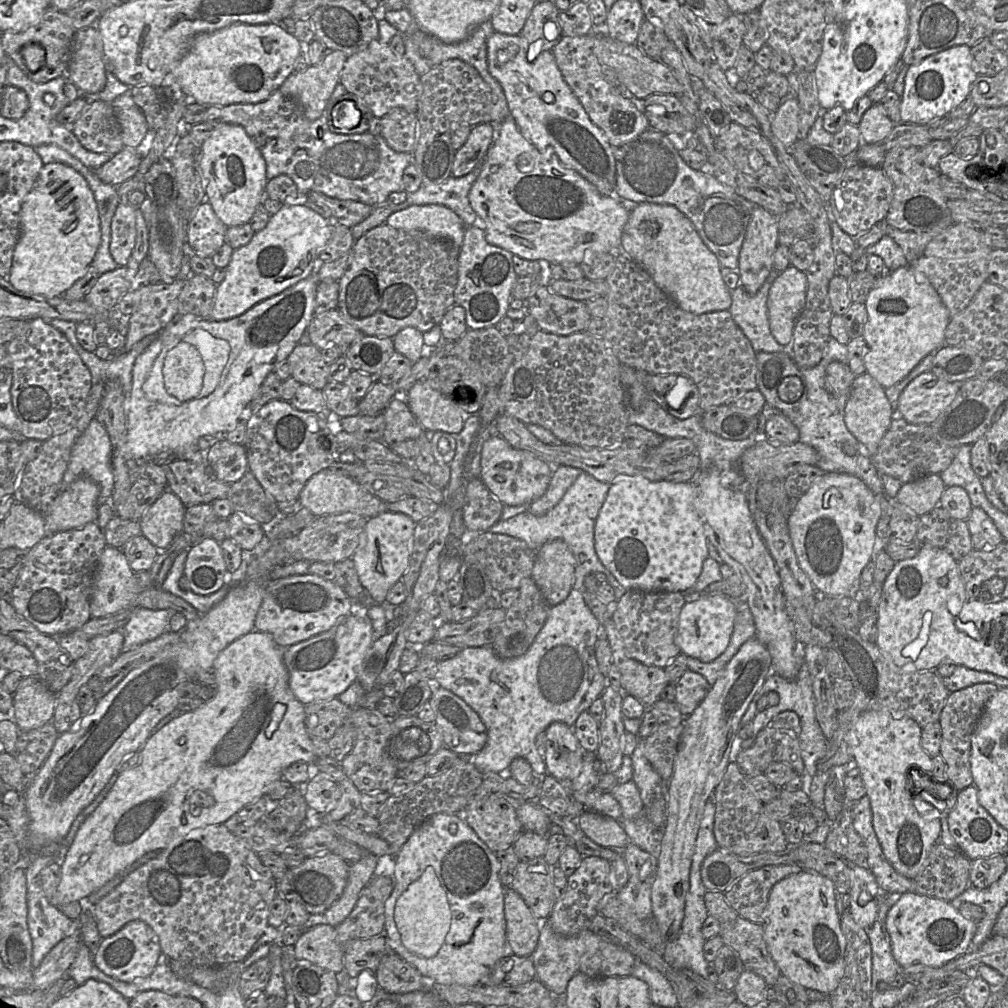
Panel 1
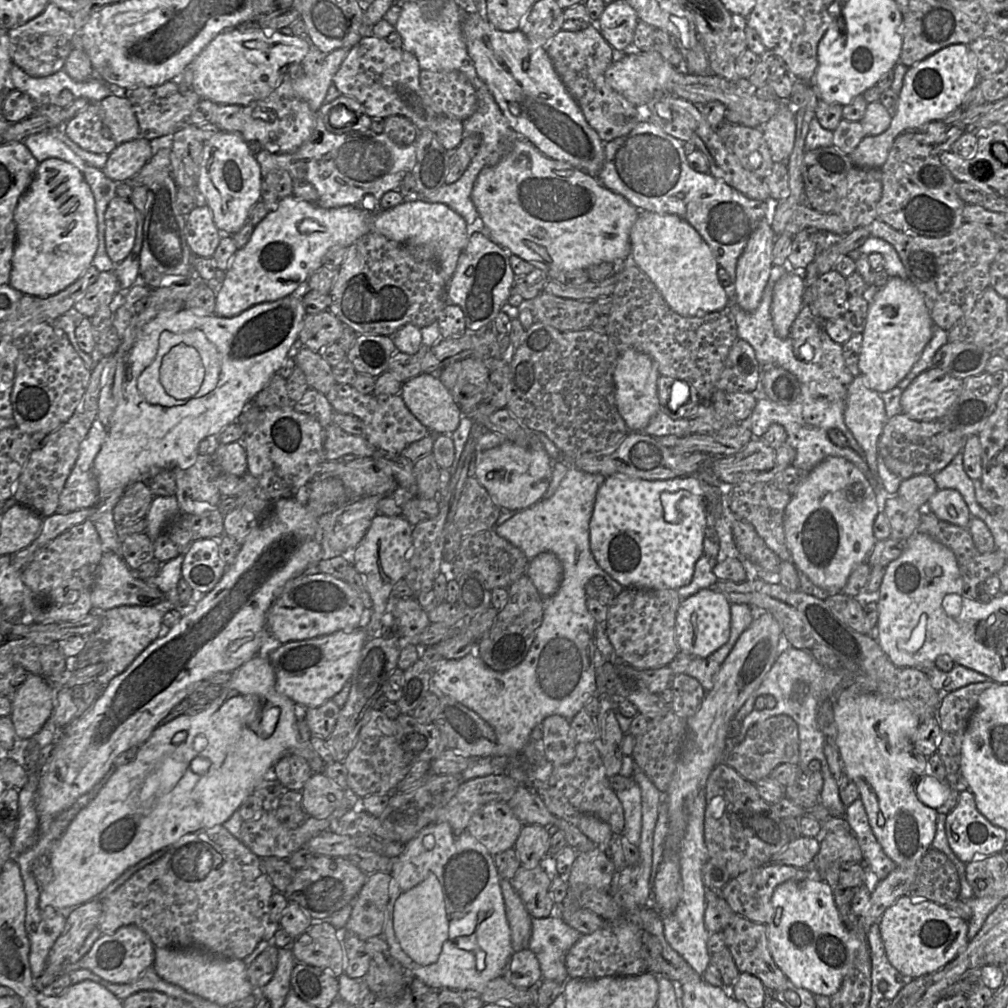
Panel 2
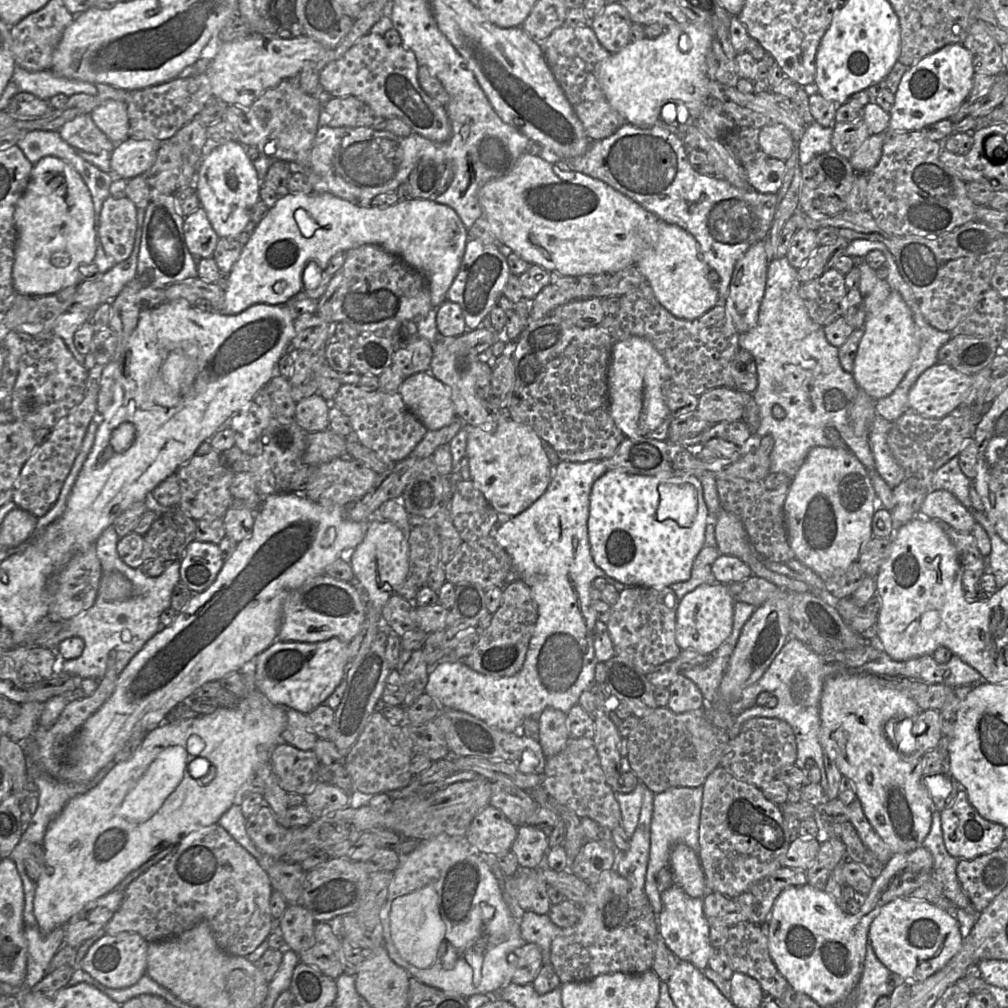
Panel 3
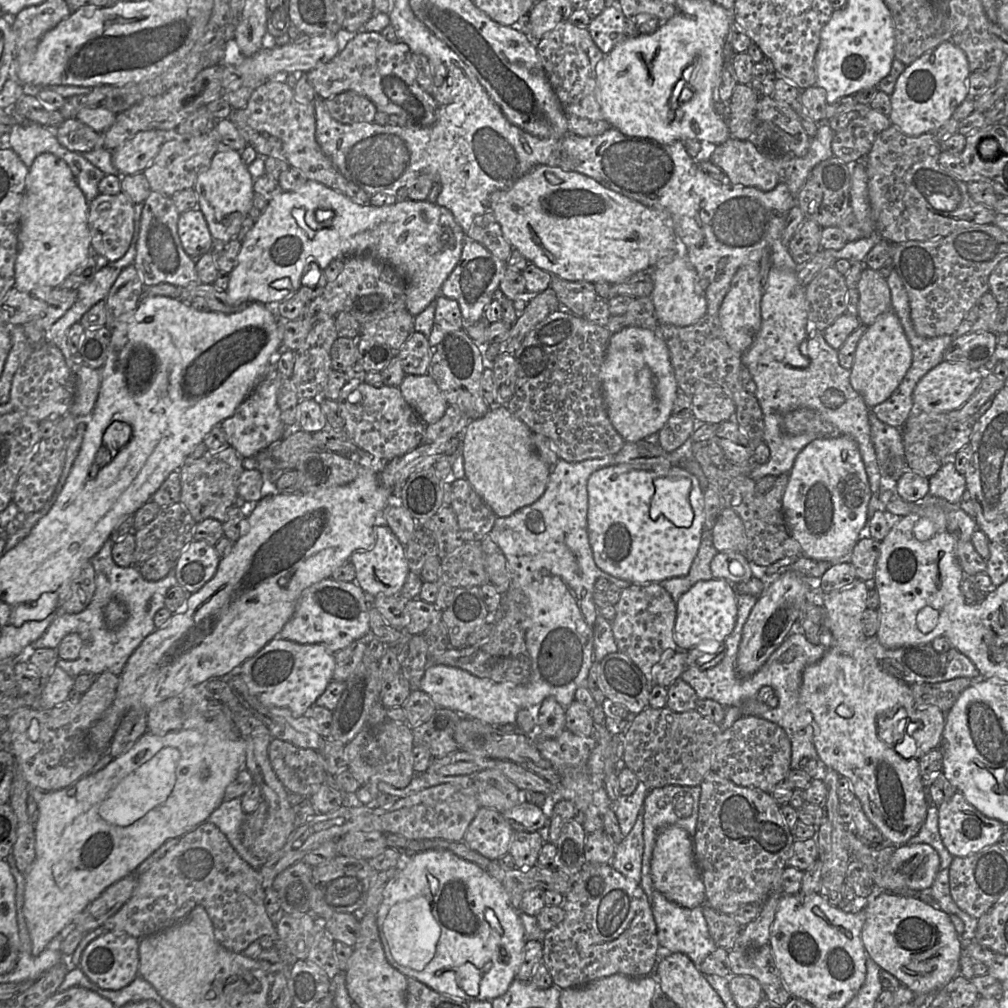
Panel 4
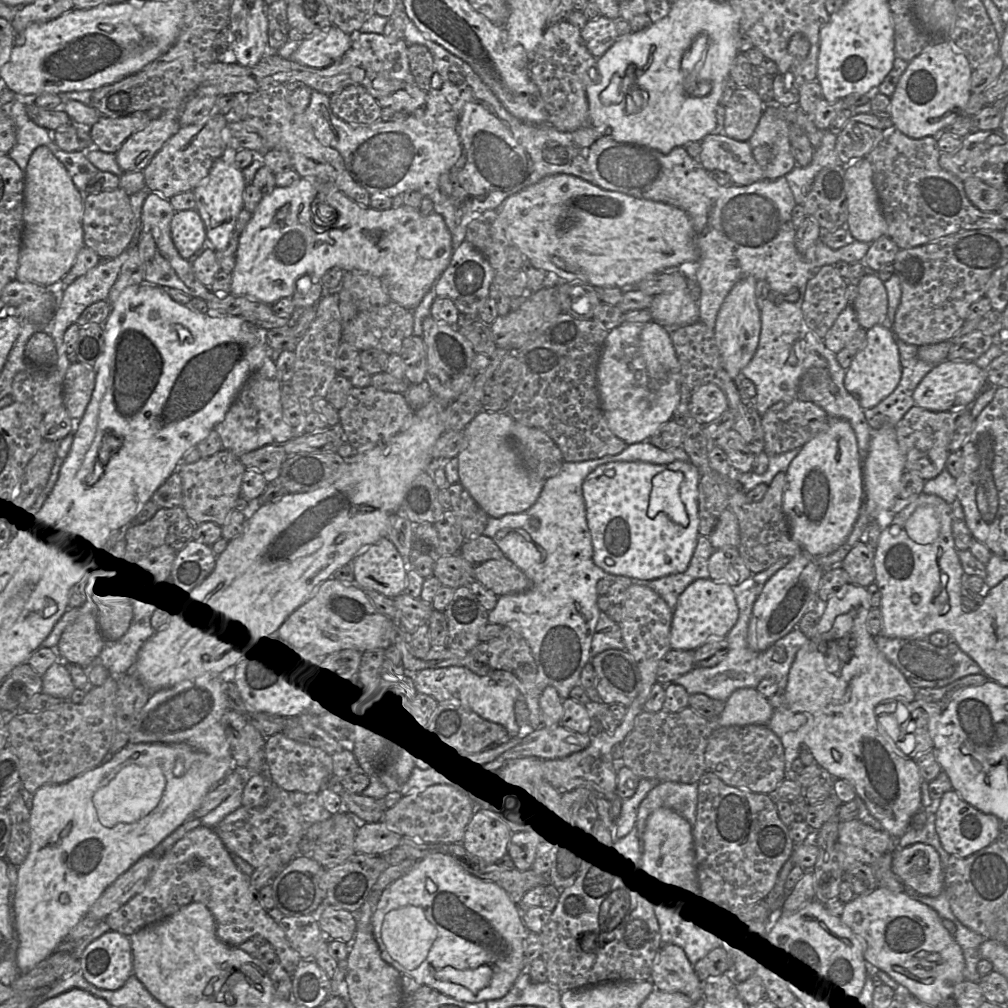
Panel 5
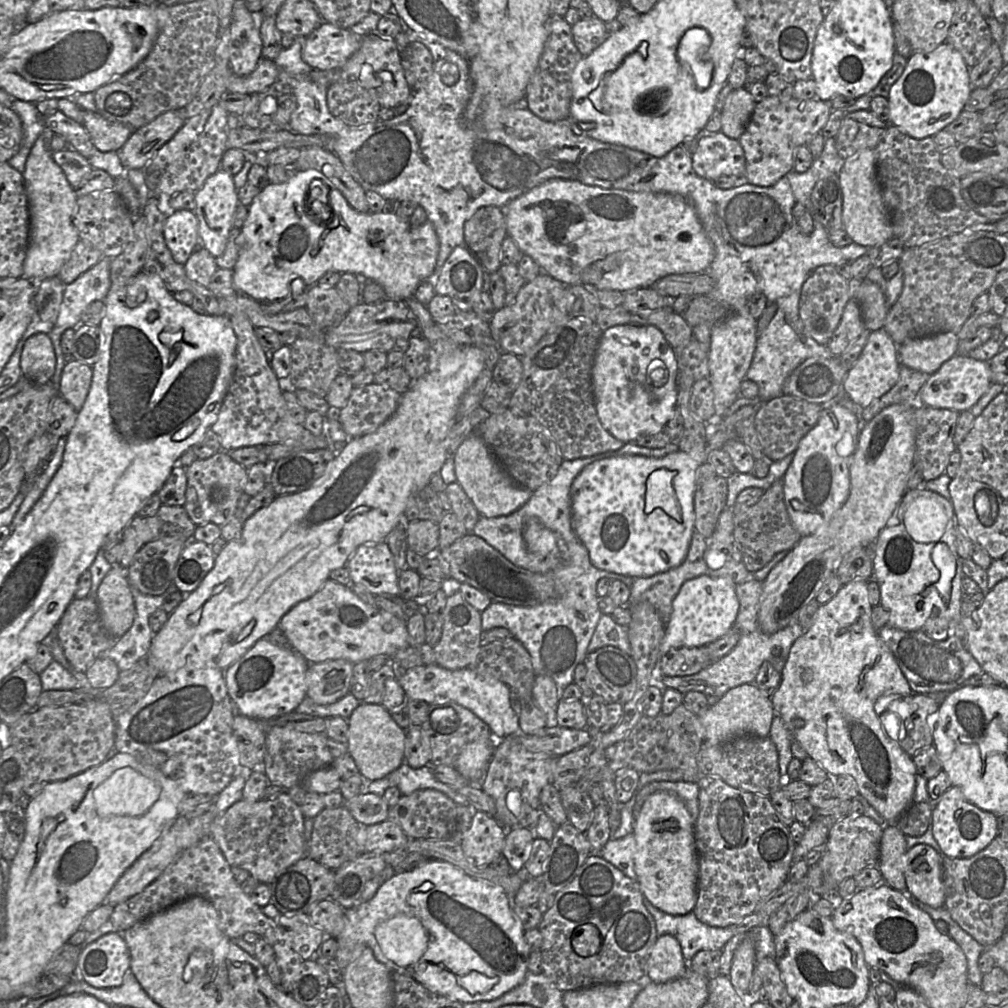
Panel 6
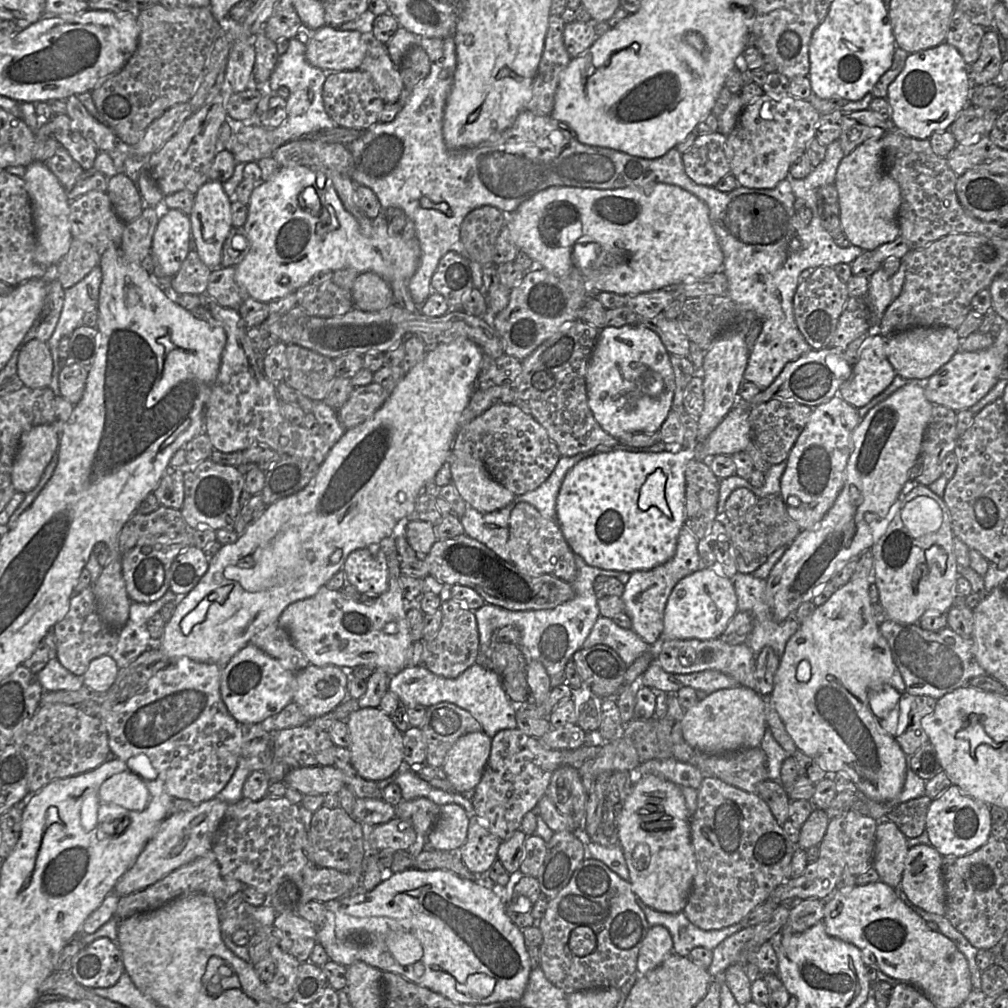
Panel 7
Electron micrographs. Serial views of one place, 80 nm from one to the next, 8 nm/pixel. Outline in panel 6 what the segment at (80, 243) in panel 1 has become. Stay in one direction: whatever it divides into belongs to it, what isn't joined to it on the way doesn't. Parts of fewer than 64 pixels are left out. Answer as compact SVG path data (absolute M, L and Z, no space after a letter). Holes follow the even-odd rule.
M45 128L35 141L23 172L29 210L29 239L23 263L23 278L41 281L58 276L80 240L73 224L74 209L78 199L61 167L53 160L50 142L53 132Z

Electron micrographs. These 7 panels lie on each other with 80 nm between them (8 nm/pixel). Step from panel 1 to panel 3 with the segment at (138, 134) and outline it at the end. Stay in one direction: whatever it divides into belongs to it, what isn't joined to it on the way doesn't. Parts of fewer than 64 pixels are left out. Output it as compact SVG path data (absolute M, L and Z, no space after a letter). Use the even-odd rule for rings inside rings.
M107 100L92 110L90 116L95 125L114 144L119 144L129 138L126 102Z

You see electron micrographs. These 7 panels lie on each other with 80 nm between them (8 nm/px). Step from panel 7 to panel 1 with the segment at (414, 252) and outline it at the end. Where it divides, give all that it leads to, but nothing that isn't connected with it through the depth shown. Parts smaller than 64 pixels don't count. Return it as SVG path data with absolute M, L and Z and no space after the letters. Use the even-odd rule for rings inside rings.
M283 204L281 209L277 213L270 216L269 221L264 229L255 232L254 236L248 244L233 251L230 262L228 266L225 268L225 277L223 281L217 285L215 302L209 315L209 318L216 321L222 321L240 316L256 304L280 294L281 292L296 284L300 280L308 277L313 271L317 272L319 268L322 266L322 264L324 264L319 259L319 253L323 250L328 240L330 239L333 224L334 219L324 218L319 213L307 207L305 204ZM439 204L408 206L389 215L385 223L396 229L423 231L459 248L467 228L454 211Z

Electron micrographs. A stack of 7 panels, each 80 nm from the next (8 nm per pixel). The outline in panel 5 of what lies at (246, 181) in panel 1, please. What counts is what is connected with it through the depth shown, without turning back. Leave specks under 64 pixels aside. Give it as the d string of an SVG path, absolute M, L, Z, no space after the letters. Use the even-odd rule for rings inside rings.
M227 147L224 156L215 161L208 175L192 190L196 200L195 210L205 226L207 245L216 252L227 248L238 215L243 209L246 182L242 170L233 164L235 152Z

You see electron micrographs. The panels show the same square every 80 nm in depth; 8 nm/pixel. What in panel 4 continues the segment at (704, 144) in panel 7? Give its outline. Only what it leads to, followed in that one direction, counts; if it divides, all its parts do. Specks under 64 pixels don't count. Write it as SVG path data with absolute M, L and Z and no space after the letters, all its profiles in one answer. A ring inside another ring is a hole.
M729 137L725 142L715 145L709 161L720 167L727 174L728 182L732 185L744 185L755 187L762 191L770 191L782 180L782 173L776 169L771 157L762 153L748 139L738 140Z

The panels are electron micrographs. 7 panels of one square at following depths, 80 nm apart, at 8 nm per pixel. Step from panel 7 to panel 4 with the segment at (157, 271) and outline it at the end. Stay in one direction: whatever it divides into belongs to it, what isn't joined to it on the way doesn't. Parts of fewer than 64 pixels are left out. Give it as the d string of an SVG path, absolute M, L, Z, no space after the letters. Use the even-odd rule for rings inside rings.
M191 209L181 213L177 231L184 251L191 258L199 258L212 251L215 241L199 209Z

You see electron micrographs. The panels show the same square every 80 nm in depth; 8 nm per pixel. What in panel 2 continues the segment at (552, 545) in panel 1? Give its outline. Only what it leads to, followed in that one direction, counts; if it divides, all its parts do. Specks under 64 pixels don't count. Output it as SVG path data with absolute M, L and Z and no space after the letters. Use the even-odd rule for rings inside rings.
M542 552L529 562L526 574L544 597L553 596L563 580L563 567L552 552Z

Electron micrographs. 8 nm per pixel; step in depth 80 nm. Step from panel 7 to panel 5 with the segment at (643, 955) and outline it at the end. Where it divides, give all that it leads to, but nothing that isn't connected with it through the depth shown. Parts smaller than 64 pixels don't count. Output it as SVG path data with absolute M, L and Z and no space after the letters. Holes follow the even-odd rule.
M662 944L654 959L649 980L654 984L654 989L681 992L697 1004L702 1001L702 981L678 945Z

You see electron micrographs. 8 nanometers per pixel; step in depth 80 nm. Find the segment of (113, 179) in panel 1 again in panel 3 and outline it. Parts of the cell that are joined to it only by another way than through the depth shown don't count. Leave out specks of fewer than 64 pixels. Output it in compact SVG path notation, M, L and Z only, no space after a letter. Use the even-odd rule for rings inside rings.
M127 138L116 144L110 153L111 174L125 180L141 176L153 165L161 143L150 139Z

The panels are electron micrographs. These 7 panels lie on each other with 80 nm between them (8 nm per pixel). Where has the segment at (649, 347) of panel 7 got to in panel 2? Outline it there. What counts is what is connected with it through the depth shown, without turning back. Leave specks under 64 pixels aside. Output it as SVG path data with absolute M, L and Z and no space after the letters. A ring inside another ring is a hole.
M635 349L620 352L613 374L617 410L631 432L644 432L651 419L662 409L657 392L660 376L657 365L647 354Z

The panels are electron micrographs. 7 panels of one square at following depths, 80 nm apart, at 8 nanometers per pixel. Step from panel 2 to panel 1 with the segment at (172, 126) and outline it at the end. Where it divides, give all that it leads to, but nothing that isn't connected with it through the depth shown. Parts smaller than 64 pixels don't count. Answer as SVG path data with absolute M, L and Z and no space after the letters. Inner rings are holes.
M137 85L129 88L129 95L143 112L148 129L157 132L165 123L172 107L172 89L168 86Z

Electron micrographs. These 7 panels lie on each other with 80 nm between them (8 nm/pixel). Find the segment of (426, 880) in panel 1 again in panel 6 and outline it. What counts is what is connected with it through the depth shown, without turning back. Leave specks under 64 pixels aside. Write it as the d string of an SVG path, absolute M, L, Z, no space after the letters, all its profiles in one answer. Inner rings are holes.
M403 914L380 923L375 935L384 955L401 967L418 962L429 942L420 921Z

